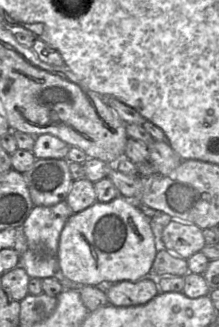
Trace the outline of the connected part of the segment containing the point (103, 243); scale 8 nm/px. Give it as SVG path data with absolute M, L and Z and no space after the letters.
M117 196L108 203L96 201L69 217L59 237L58 262L71 285L96 286L106 293L107 285L149 276L159 247L151 219L140 205Z

